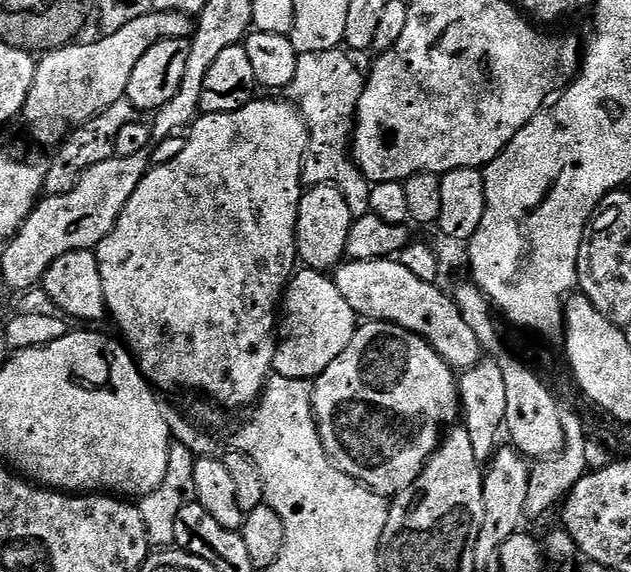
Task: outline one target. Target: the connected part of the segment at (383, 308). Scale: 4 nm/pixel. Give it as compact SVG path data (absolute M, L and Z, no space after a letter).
M390 258L364 262L347 260L334 268L333 277L337 284L337 292L345 296L349 308L353 308L353 312L360 319L372 322L392 322L421 336L439 353L441 360L445 360L445 364L449 364L456 372L469 370L481 361L477 336L470 330L469 324L465 324L465 316L461 316L454 297L448 291L446 294L445 291L438 290L440 287L436 283L417 280L417 276L413 276L413 272L409 272L409 268L402 266L398 260Z

